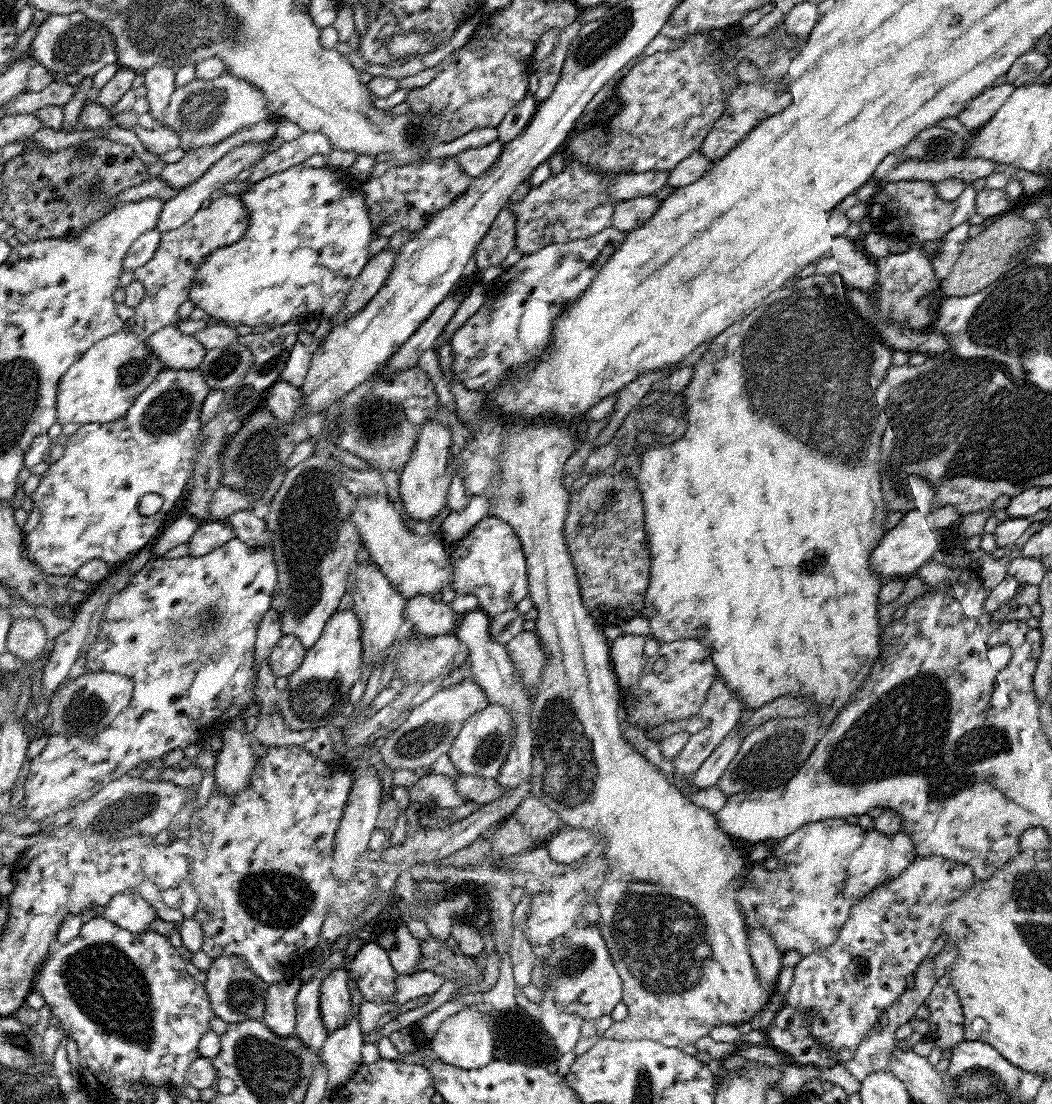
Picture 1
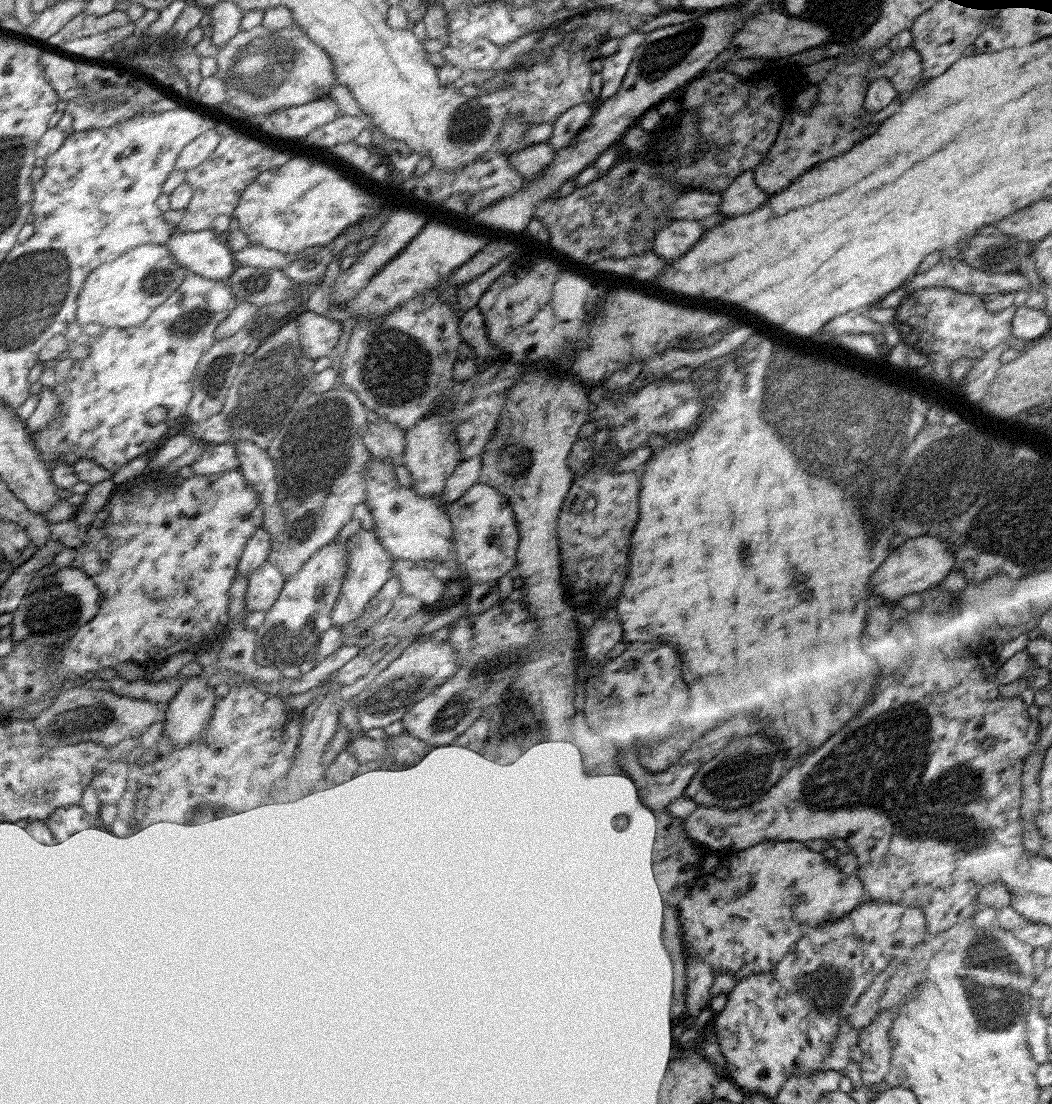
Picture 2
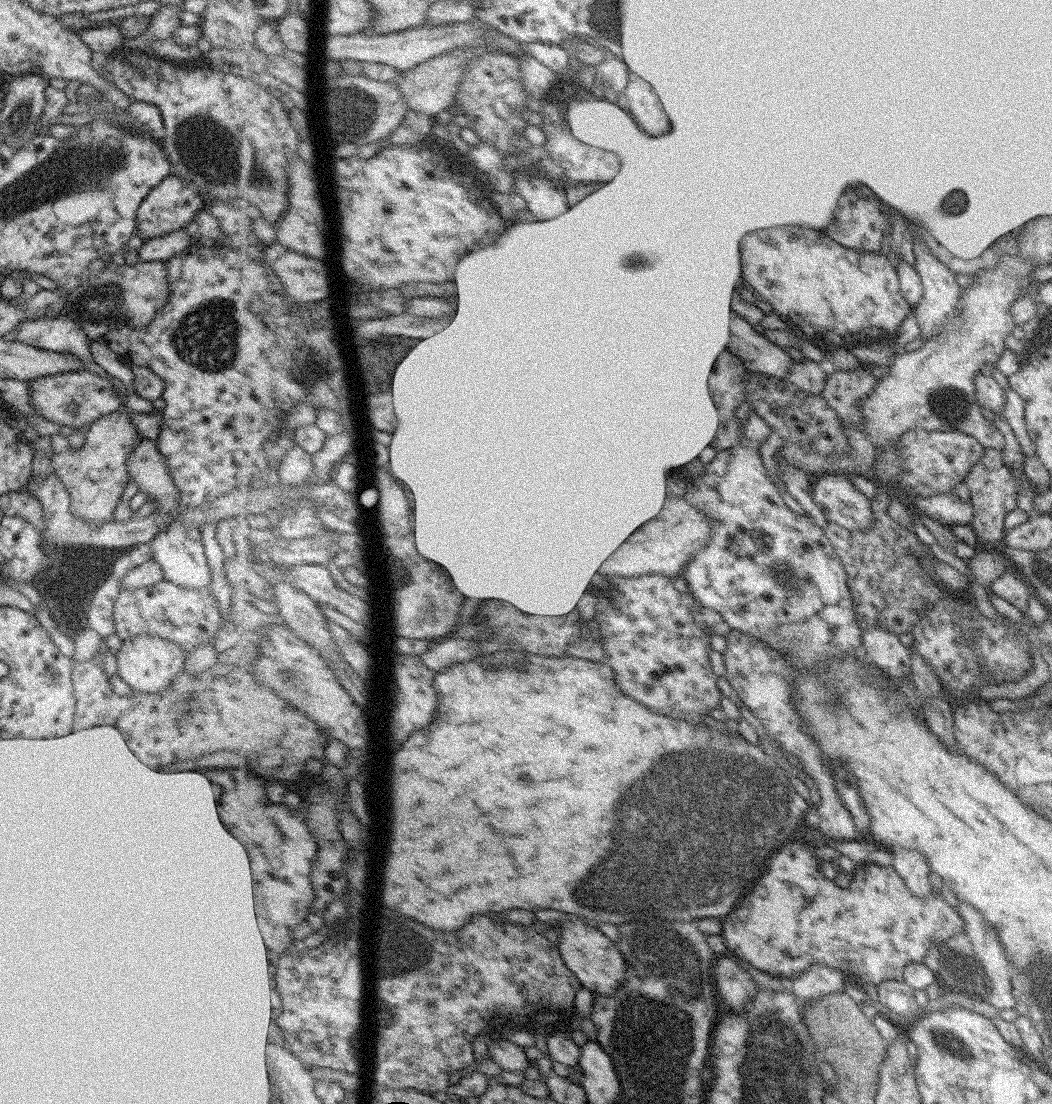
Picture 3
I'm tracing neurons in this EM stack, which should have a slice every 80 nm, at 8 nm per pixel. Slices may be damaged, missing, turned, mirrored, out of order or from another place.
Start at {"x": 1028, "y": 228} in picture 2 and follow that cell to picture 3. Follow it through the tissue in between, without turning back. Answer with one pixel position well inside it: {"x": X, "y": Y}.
{"x": 987, "y": 949}

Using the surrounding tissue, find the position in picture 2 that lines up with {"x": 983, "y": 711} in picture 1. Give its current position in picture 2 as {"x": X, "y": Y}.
{"x": 961, "y": 756}

